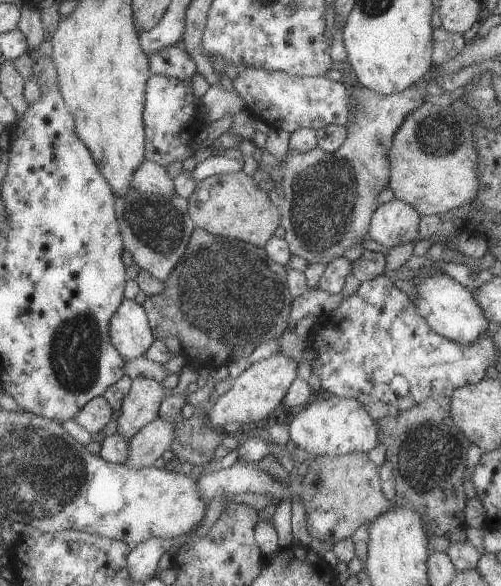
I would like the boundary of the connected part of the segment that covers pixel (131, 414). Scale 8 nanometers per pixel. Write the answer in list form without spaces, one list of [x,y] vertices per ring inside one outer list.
[[[135,376],[119,410],[117,433],[129,440],[137,434],[137,430],[158,416],[161,400],[165,397],[164,390],[162,383]]]

